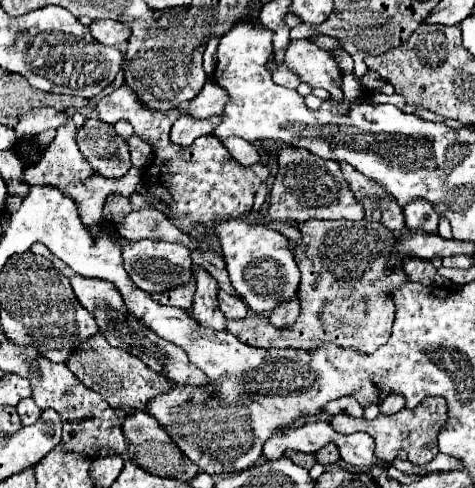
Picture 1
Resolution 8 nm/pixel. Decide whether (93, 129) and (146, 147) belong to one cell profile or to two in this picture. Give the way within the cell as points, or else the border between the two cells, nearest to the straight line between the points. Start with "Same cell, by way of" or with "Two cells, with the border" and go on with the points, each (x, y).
Two cells, with the border (127, 141), (131, 152), (131, 161), (133, 167)

